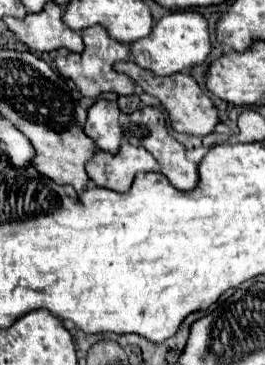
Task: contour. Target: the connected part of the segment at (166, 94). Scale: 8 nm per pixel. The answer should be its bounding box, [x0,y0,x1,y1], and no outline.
[114,61,220,137]

